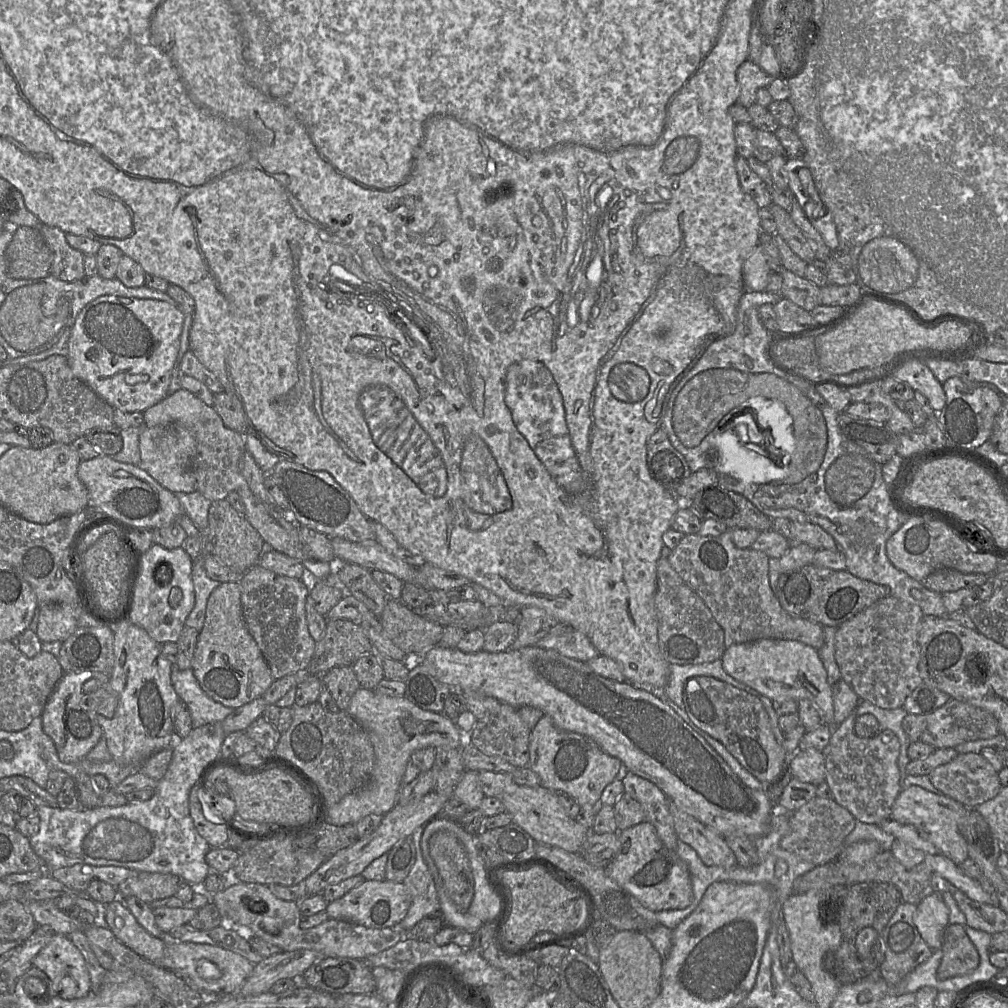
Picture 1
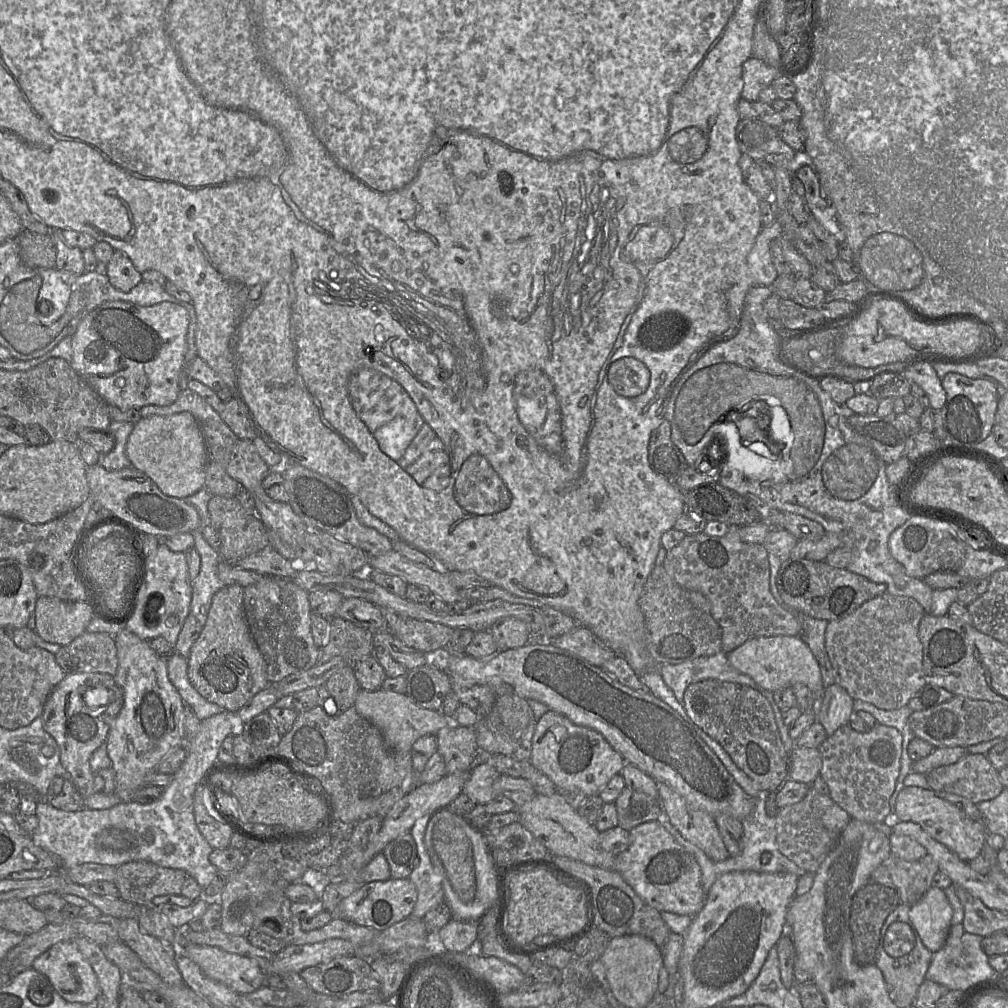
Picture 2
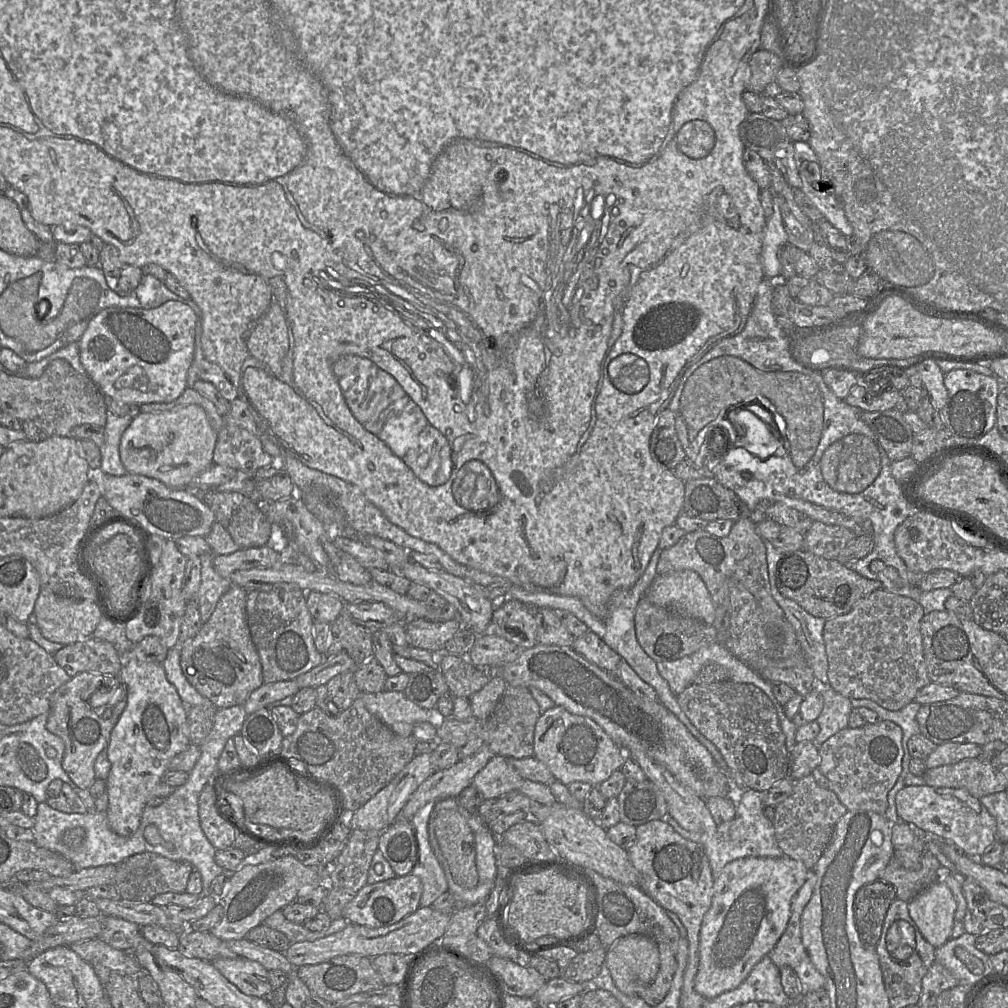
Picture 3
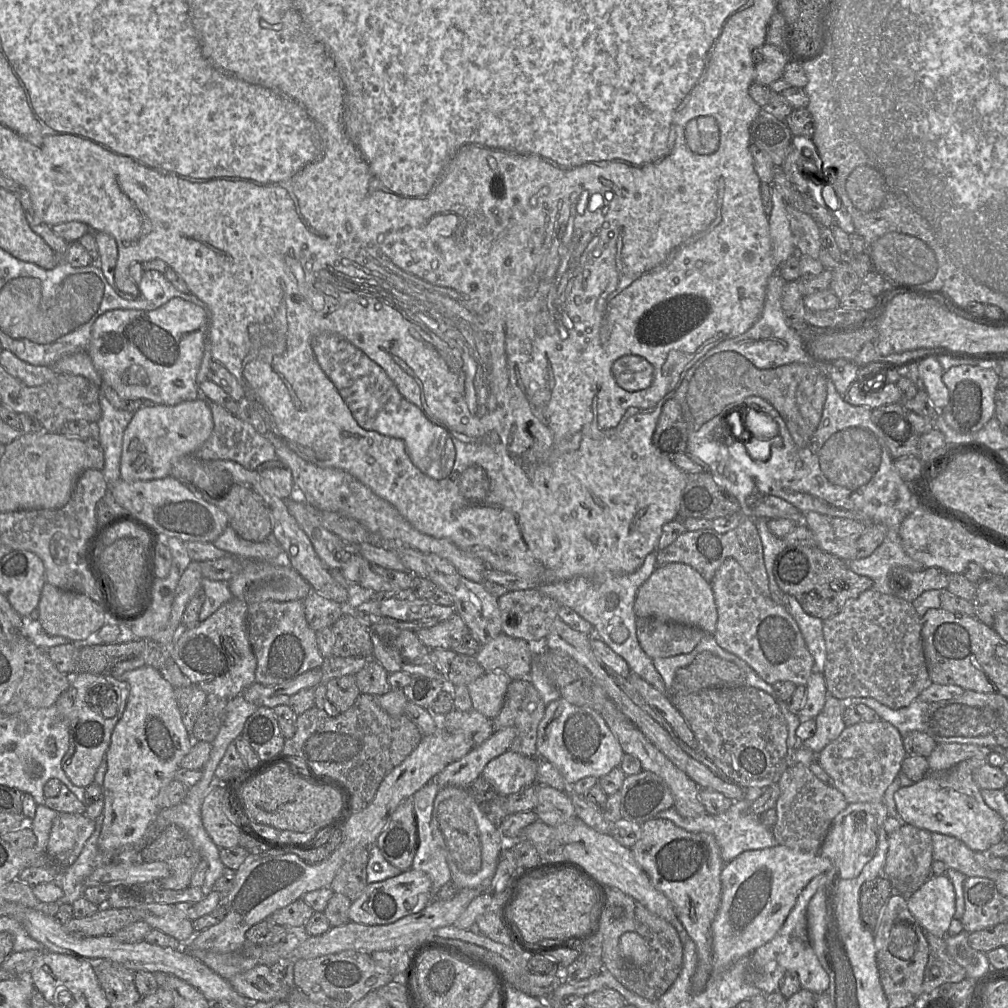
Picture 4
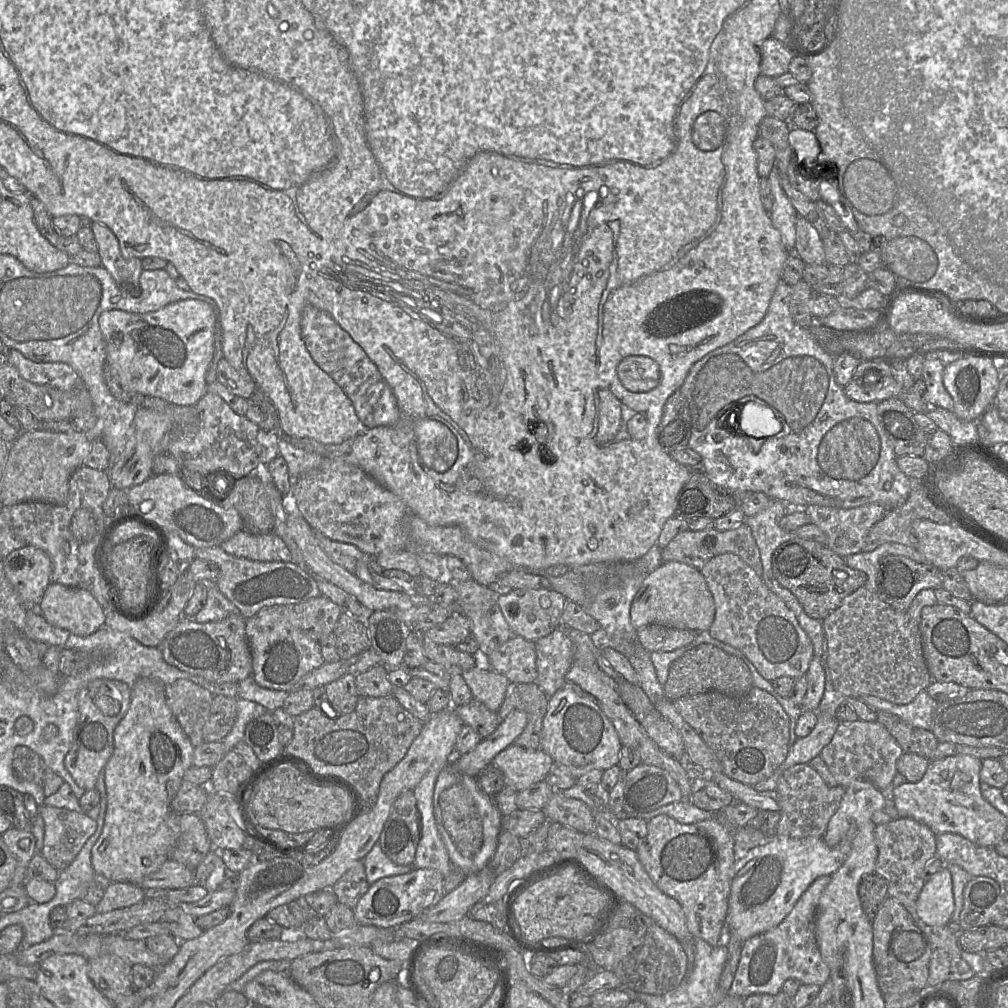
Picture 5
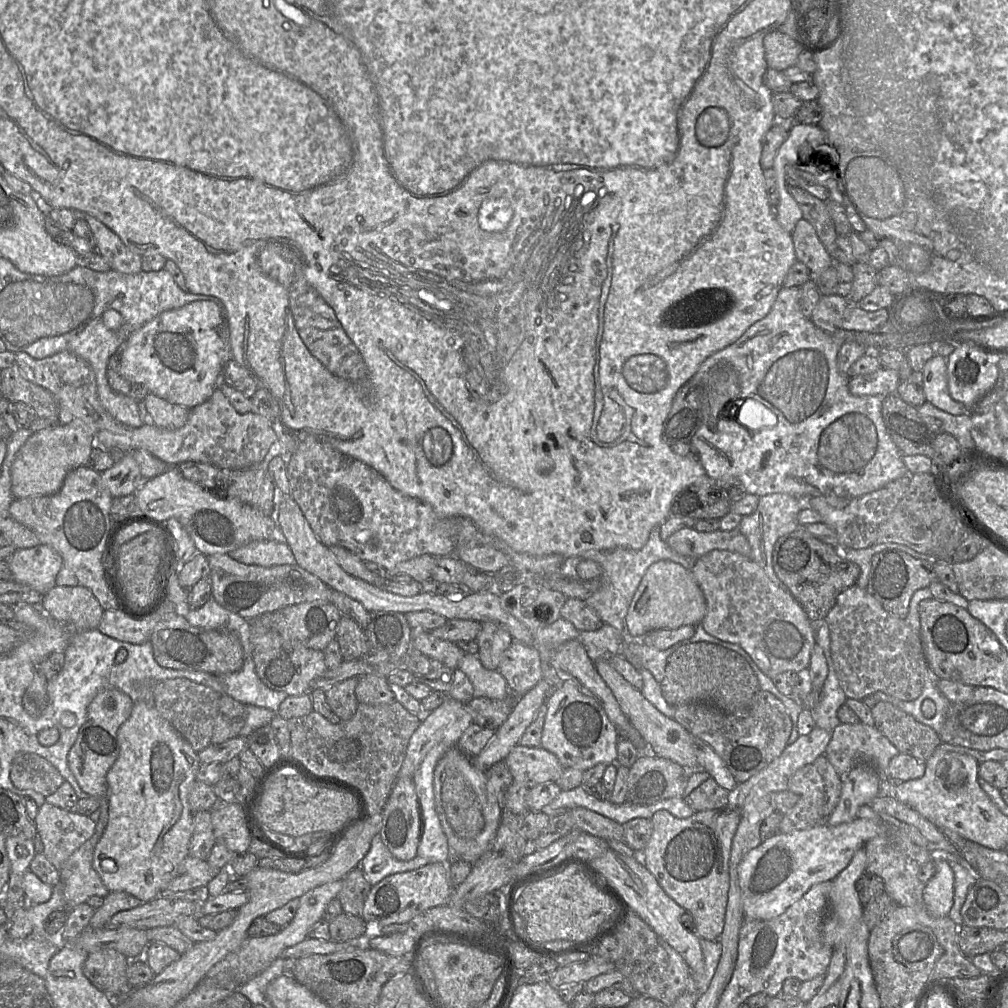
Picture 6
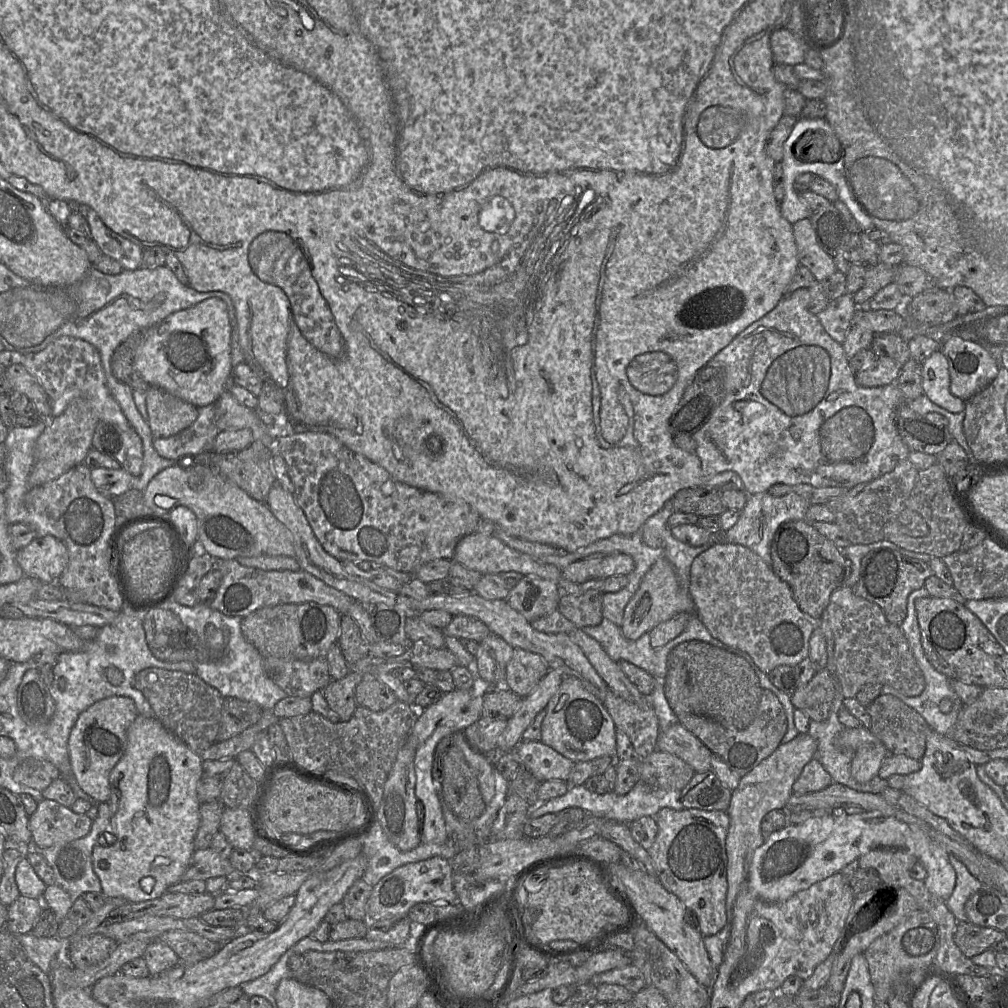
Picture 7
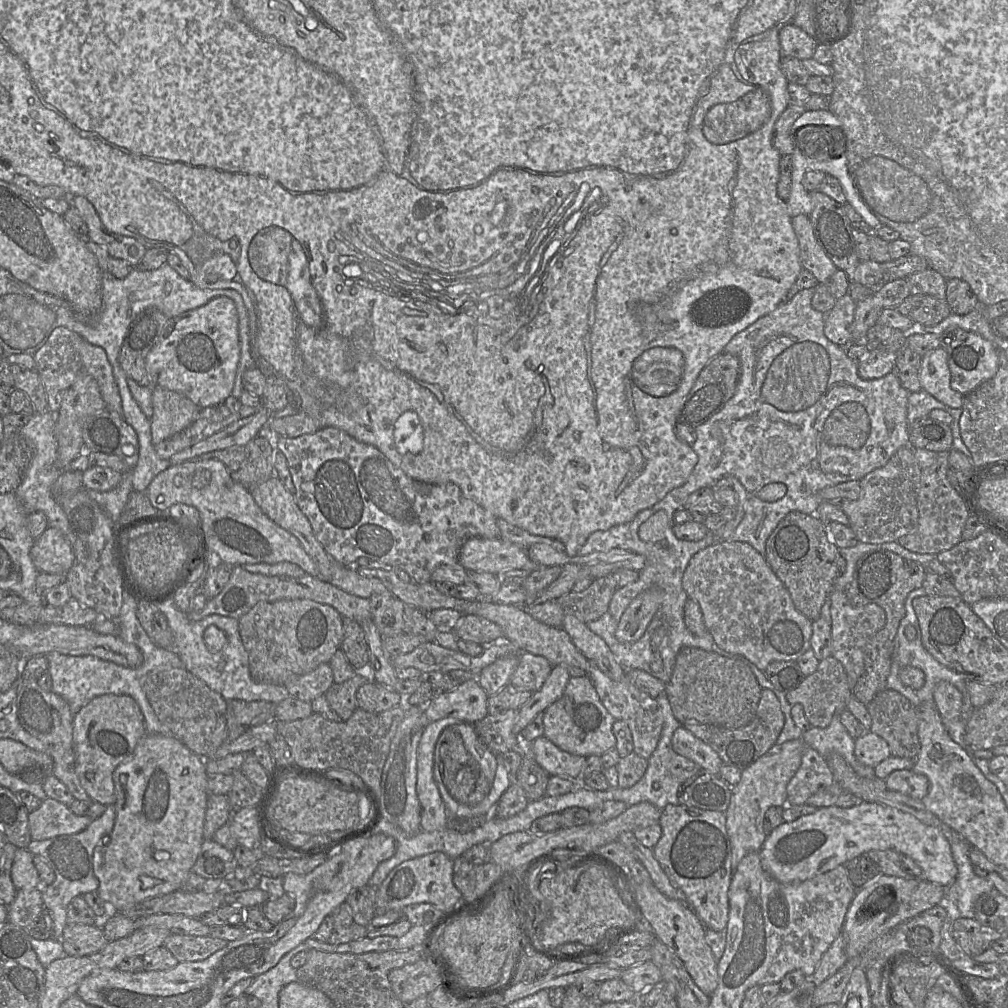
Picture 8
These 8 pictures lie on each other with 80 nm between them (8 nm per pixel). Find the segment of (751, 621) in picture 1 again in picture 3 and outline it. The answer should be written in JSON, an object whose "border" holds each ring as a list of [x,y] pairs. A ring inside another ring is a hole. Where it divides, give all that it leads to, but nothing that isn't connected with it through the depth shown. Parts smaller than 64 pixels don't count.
{"border":[[[749,518],[734,522],[725,537],[715,536],[706,530],[685,533],[673,546],[664,549],[657,564],[657,574],[692,570],[704,581],[715,607],[713,626],[717,630],[717,642],[724,644],[729,637],[731,616],[730,590],[736,585],[744,586],[767,614],[785,617],[771,595],[767,566],[766,547],[756,531],[756,524]]]}

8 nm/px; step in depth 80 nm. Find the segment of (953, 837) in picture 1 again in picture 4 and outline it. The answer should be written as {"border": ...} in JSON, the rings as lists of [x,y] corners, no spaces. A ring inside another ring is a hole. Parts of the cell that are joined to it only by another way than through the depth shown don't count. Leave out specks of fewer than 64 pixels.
{"border":[[[967,759],[947,771],[929,772],[920,782],[899,788],[894,794],[899,818],[931,833],[956,837],[971,850],[986,853],[1005,832],[1002,817],[985,803],[973,778],[974,771],[986,763],[983,759]]]}

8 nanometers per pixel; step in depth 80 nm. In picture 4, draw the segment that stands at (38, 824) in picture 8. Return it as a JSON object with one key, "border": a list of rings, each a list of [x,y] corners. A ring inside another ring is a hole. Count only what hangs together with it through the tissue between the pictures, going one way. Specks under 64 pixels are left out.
{"border":[[[59,813],[45,852],[60,867],[67,868],[77,859],[95,828],[95,821],[84,814]]]}

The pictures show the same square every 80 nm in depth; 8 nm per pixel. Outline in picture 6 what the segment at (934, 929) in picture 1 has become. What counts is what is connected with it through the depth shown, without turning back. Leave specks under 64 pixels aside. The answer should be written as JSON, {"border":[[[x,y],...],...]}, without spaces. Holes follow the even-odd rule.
{"border":[[[939,855],[936,861],[936,871],[925,884],[923,899],[928,912],[934,917],[948,916],[953,905],[955,877],[946,855]]]}

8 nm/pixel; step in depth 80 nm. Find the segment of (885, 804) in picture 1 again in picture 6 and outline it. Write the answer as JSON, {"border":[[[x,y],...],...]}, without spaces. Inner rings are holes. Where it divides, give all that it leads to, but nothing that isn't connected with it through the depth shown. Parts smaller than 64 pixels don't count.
{"border":[[[858,722],[857,724],[840,723],[836,726],[824,755],[839,776],[848,774],[858,764],[869,764],[882,779],[887,778],[886,769],[891,759],[899,753],[898,749],[875,726]]]}

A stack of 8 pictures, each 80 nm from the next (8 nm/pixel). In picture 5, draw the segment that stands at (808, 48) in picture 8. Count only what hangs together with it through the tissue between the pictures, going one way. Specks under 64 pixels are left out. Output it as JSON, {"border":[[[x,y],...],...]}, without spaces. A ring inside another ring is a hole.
{"border":[[[773,36],[761,44],[760,74],[771,78],[789,72],[789,64],[795,55],[788,47]]]}

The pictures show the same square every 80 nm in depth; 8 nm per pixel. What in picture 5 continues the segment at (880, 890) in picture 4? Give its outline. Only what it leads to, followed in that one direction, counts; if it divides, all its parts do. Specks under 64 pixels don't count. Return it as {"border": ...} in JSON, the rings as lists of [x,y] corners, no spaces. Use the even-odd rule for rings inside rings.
{"border":[[[876,873],[867,874],[861,878],[858,894],[863,911],[872,922],[888,898],[888,882]]]}

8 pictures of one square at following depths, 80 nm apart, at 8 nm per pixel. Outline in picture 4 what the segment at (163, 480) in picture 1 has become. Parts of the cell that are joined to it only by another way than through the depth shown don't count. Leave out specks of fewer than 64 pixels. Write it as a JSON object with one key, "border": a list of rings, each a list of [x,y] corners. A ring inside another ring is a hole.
{"border":[[[204,397],[175,405],[139,408],[123,434],[120,479],[146,481],[169,476],[174,461],[196,451],[210,437],[213,426],[211,410]]]}

